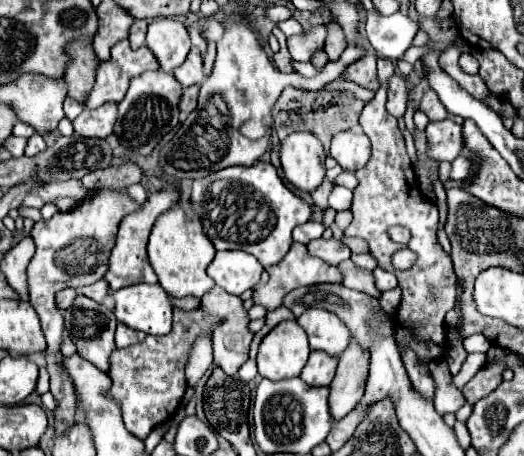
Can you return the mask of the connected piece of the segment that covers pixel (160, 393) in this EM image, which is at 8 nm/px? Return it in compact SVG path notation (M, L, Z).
M173 308L173 330L169 334L147 336L143 342L135 346L113 350L111 368L109 368L109 378L111 378L109 398L117 400L117 404L121 406L125 428L131 434L145 440L145 436L155 426L173 418L187 390L185 364L189 360L193 342L203 334L213 336L215 326L217 326L217 318L201 308L189 312L181 308Z

